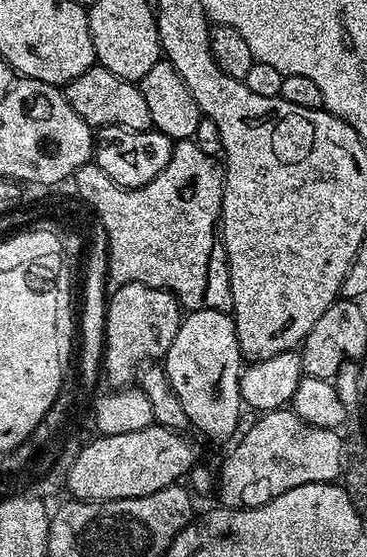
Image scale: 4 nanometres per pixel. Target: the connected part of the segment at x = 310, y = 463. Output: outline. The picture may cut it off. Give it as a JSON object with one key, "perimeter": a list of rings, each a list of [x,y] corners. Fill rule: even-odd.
{"perimeter":[[[290,408],[265,411],[252,432],[239,437],[233,446],[234,451],[222,462],[222,471],[219,469],[216,474],[216,495],[222,501],[219,503],[232,510],[251,510],[263,506],[268,504],[268,500],[292,488],[300,488],[300,484],[338,482],[344,470],[344,442],[339,431],[316,428],[300,420],[300,416],[296,416]]]}

